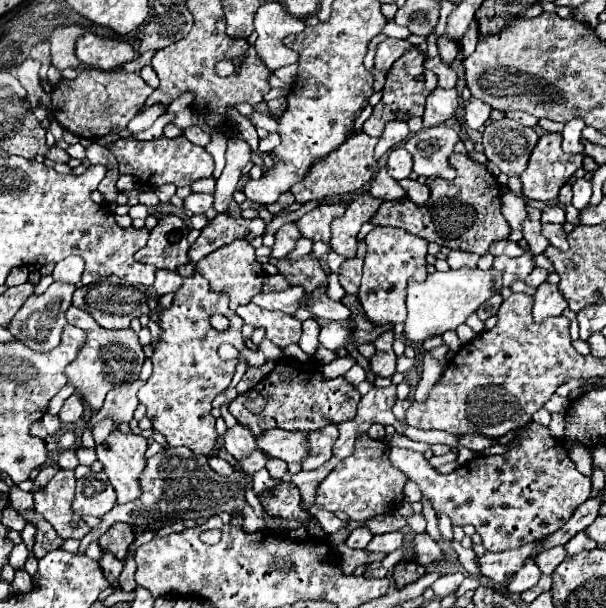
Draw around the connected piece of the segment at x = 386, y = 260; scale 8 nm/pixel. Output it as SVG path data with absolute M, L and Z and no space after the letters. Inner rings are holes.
M374 228L366 236L368 252L364 258L364 274L360 284L360 306L372 324L390 324L406 320L406 284L408 278L426 280L428 240L422 240L402 228Z

